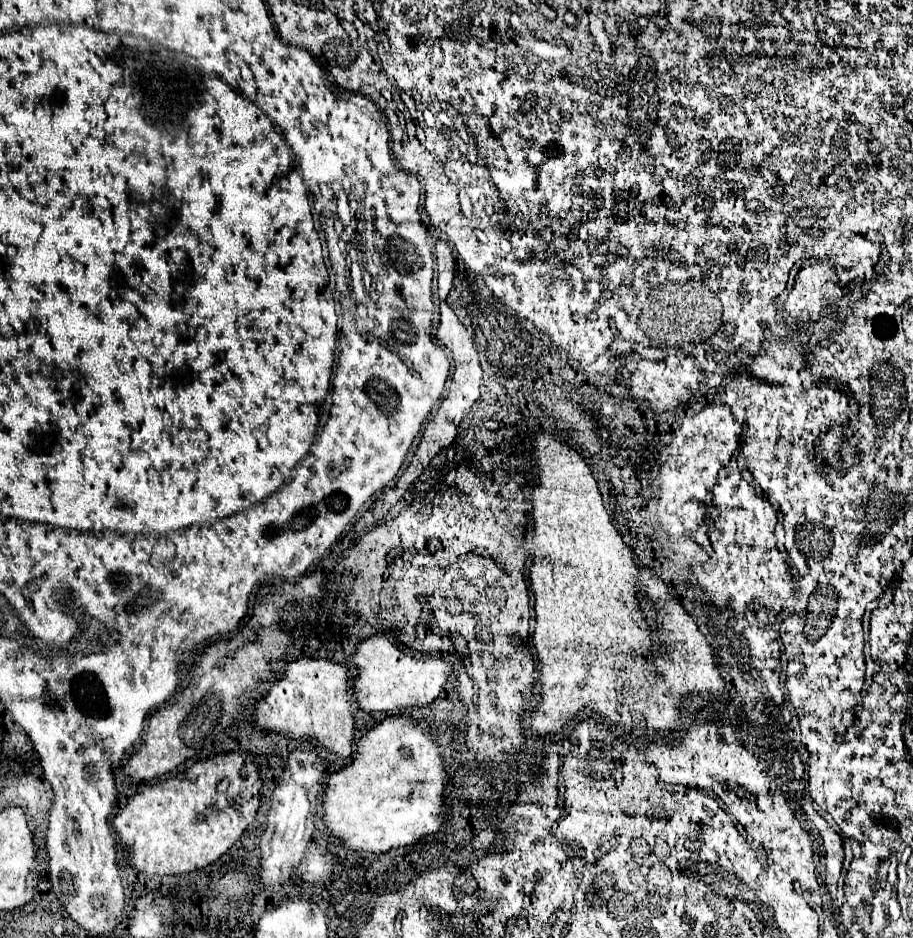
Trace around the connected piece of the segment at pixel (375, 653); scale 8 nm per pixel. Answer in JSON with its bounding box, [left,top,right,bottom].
[354,633,452,713]

